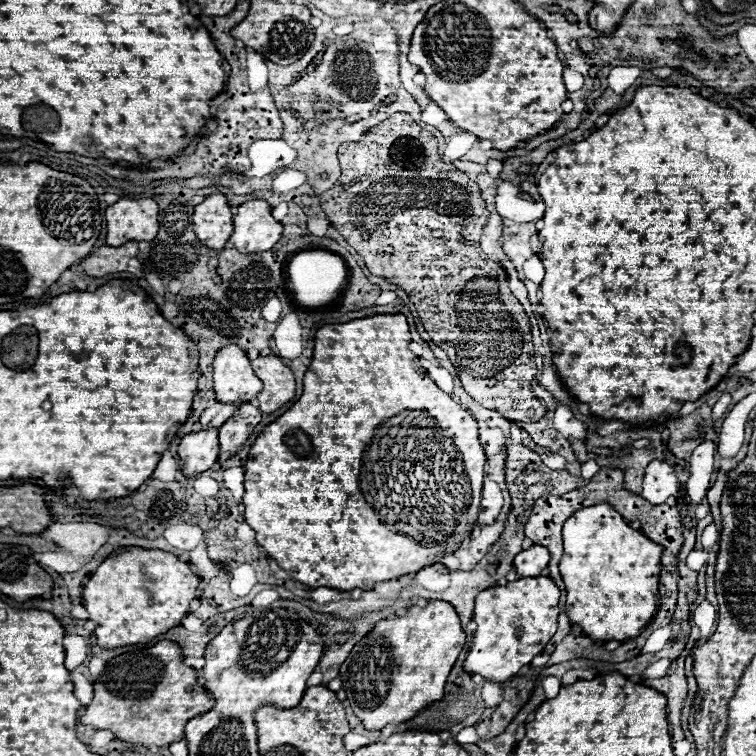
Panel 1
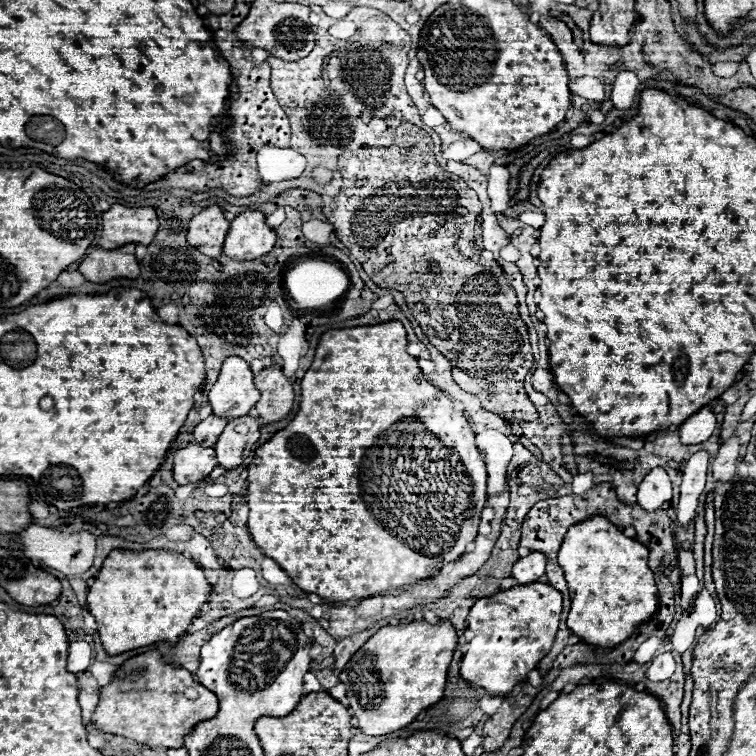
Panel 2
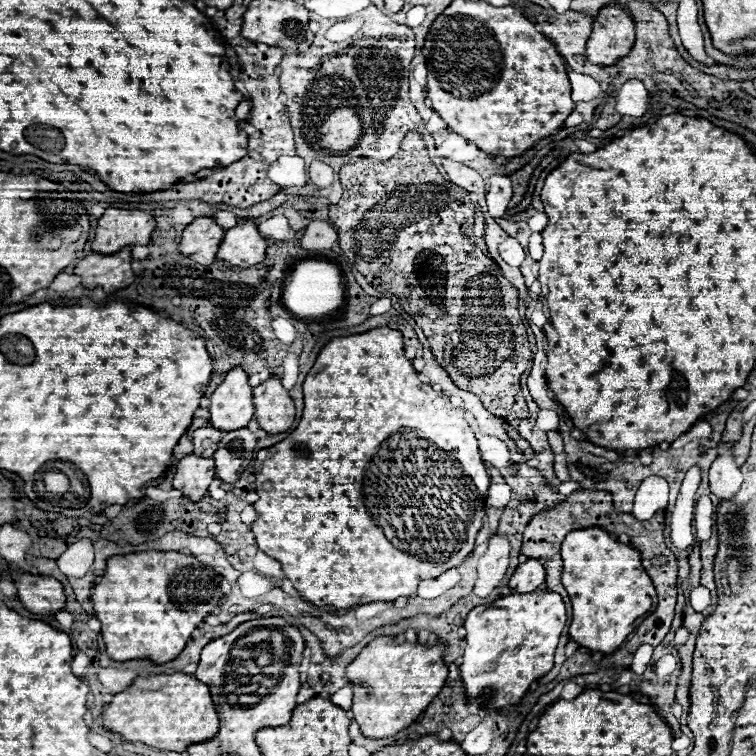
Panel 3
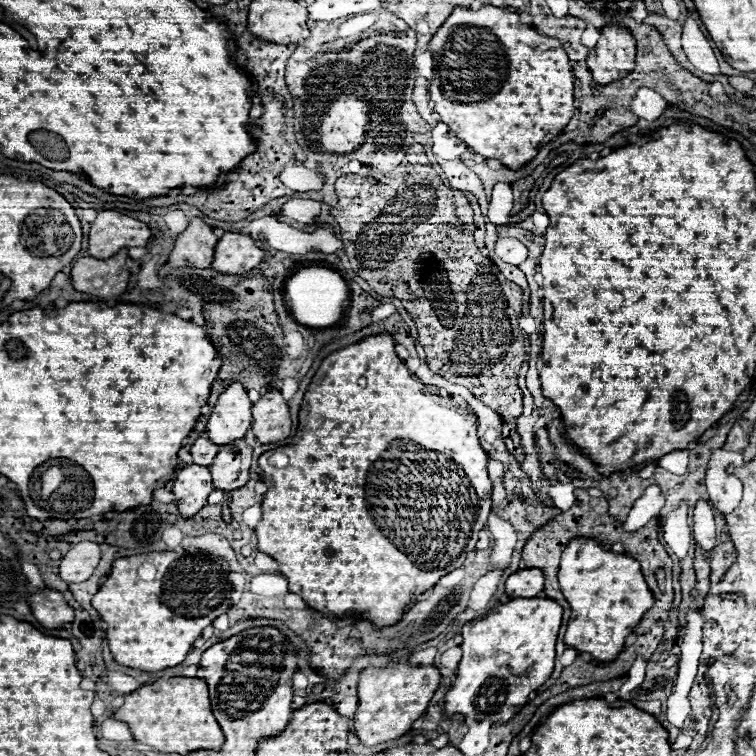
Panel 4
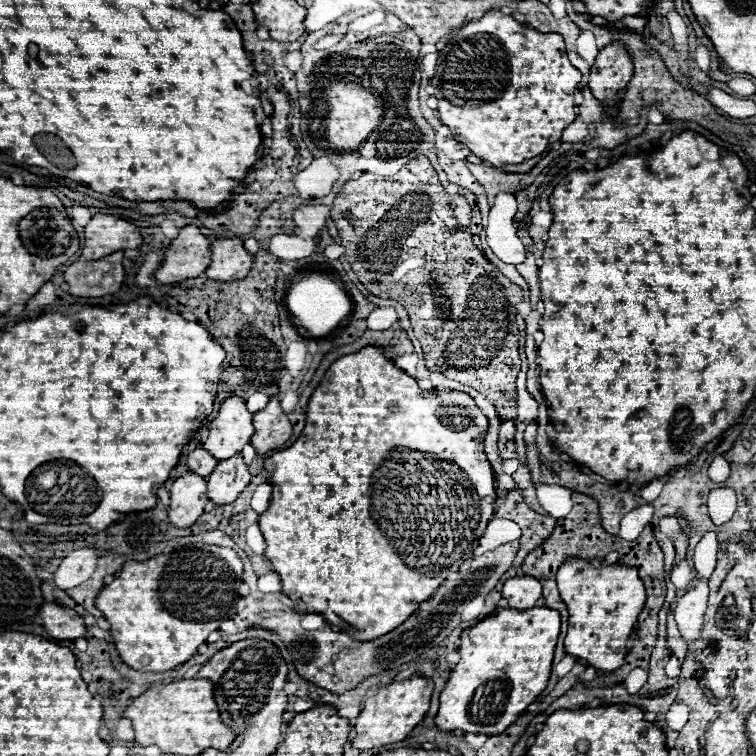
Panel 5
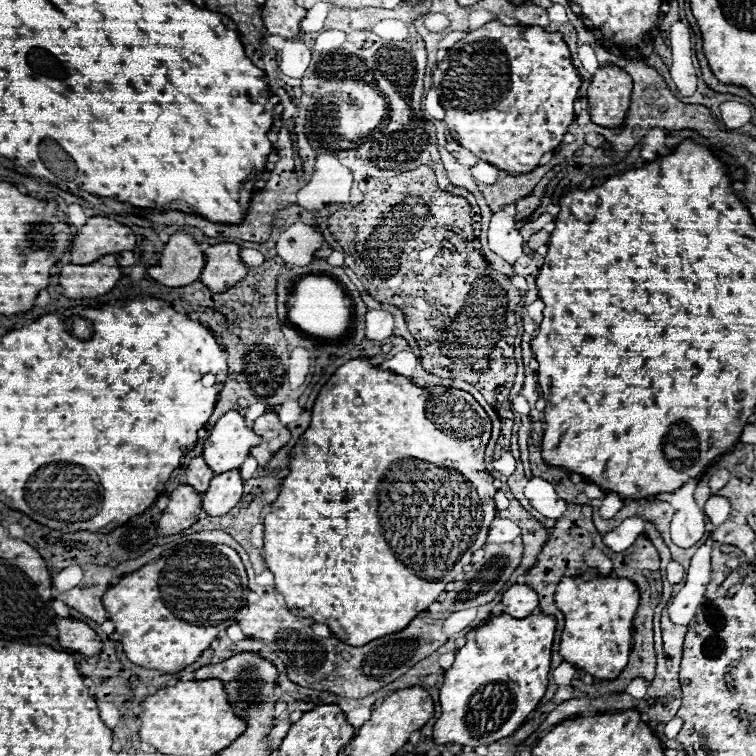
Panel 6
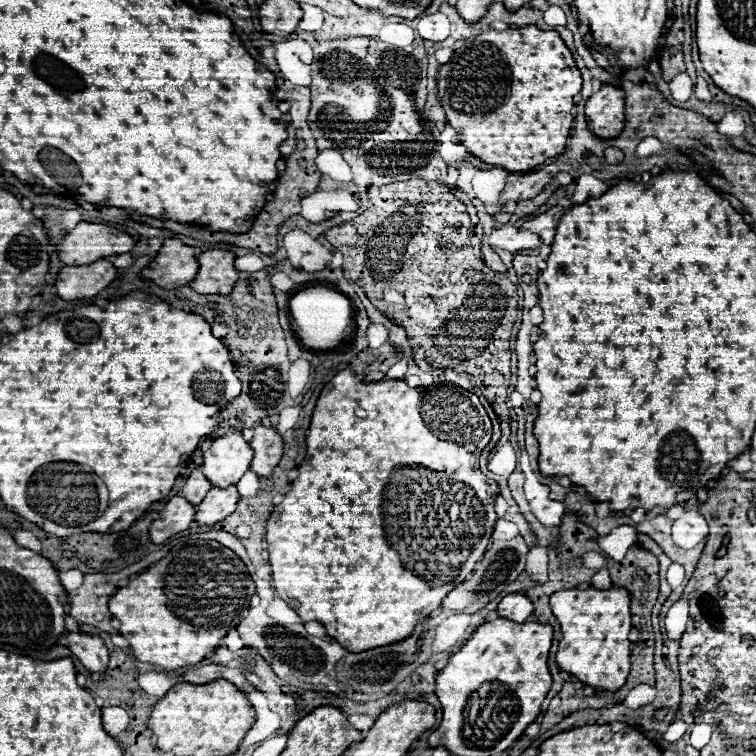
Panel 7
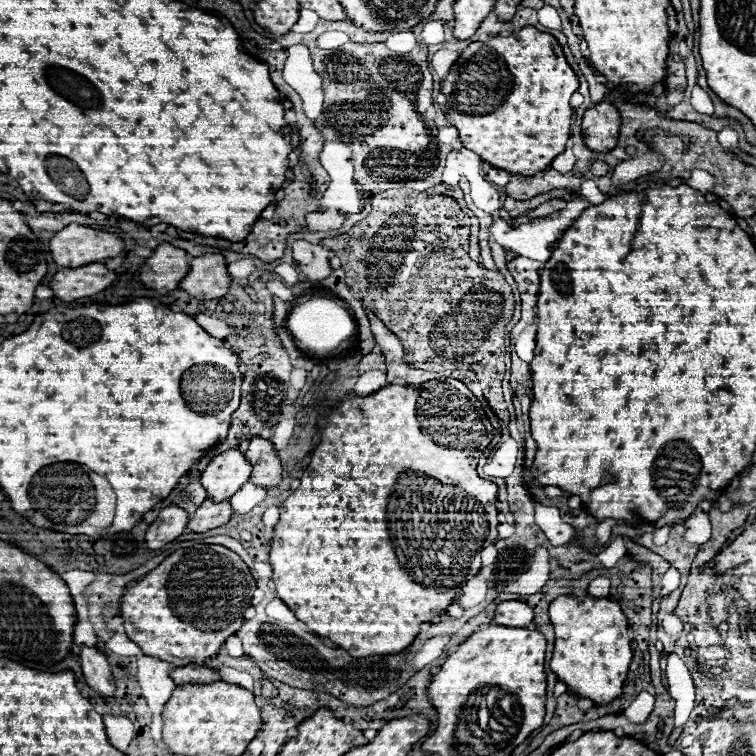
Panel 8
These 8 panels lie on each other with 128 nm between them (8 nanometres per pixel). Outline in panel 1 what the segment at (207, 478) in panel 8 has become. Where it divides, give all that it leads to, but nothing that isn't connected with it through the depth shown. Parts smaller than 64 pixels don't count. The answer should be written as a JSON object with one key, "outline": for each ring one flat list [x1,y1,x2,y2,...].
{"outline":[[226,346,214,358,214,392,216,400,222,404,242,406,244,402,254,402,258,392,262,390,262,382,256,378,248,356,238,346]]}

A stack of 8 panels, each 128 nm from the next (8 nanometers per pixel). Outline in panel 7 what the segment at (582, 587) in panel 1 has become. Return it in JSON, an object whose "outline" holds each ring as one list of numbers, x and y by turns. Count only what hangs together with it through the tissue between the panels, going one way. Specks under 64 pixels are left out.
{"outline":[[624,588,610,590,560,590,550,596,550,606,560,622,562,640,556,652,560,670,578,678,582,684,596,690,616,692,624,686,630,672,630,594]]}

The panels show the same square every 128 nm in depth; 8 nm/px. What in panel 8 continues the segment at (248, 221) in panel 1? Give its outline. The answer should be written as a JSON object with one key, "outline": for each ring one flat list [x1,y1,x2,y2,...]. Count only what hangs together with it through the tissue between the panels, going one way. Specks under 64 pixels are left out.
{"outline":[[204,254,190,260,190,272,178,284,180,290,188,292,198,300,222,298,228,292,230,276,226,272,226,260,222,254]]}

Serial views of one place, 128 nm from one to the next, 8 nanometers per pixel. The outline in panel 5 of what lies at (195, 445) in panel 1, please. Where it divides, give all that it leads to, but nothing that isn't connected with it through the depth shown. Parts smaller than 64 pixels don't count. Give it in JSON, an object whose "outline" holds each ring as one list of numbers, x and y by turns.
{"outline":[[186,472,182,478,174,480,170,488,170,506,168,522,178,528,192,526,202,514,208,502,206,498,206,478]]}

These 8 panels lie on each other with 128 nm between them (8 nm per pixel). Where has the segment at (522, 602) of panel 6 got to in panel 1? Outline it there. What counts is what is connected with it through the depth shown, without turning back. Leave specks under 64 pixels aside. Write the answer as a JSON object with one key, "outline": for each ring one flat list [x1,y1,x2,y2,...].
{"outline":[[532,546,528,550,522,550,514,558,514,568,516,568,520,578,540,576,544,572,544,568,548,566,548,560,550,560,550,554,544,546]]}

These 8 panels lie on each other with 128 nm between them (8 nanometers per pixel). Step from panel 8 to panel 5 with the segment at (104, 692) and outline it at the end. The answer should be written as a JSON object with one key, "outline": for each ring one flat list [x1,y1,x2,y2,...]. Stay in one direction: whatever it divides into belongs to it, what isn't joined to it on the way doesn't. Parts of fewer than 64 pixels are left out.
{"outline":[[44,604,40,608,40,616,44,620,46,632,56,640,78,640,88,638,88,630,84,620,70,608,60,604]]}

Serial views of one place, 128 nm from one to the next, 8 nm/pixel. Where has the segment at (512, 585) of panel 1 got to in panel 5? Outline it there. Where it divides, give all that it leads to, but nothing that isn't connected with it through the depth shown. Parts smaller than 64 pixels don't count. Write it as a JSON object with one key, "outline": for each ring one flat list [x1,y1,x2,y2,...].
{"outline":[[546,606,524,612,504,608,466,628,460,636,460,662,440,694,438,730,498,736,512,726,548,684,558,632,560,614]]}

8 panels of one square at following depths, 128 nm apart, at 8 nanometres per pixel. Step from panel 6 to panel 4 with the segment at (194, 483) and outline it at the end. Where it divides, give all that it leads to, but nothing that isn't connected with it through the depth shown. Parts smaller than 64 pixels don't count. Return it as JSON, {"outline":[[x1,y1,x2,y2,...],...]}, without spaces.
{"outline":[[202,432,200,438,190,446,190,454,194,458,194,464,210,466,218,454,218,446,212,446,212,442,208,442,206,432]]}

